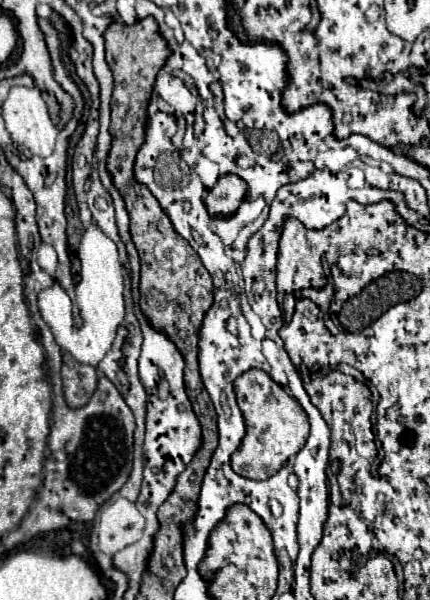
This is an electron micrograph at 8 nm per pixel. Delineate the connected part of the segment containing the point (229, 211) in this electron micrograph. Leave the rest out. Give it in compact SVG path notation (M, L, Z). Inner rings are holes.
M224 174L210 190L206 190L204 204L210 216L230 218L238 212L238 206L242 204L244 196L246 196L246 182L236 174Z

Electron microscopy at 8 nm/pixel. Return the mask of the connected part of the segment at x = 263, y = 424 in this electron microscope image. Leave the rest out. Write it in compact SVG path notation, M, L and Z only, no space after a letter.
M256 368L244 372L236 380L236 402L246 422L246 436L244 436L240 450L232 456L232 470L236 470L236 474L240 474L244 478L248 472L250 480L264 480L264 478L276 474L288 462L288 458L304 446L304 442L308 438L308 418L304 418L300 404L288 396L286 388L278 386L266 372Z

